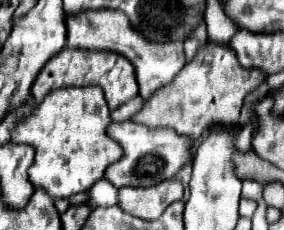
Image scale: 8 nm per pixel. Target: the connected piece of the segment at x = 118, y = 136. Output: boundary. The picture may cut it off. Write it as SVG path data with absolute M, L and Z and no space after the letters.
M126 120L120 124L110 124L108 134L124 148L124 154L118 162L106 168L106 178L116 186L132 184L132 186L152 186L160 180L174 178L186 164L192 160L192 140L182 136L170 128L146 128L144 124Z

